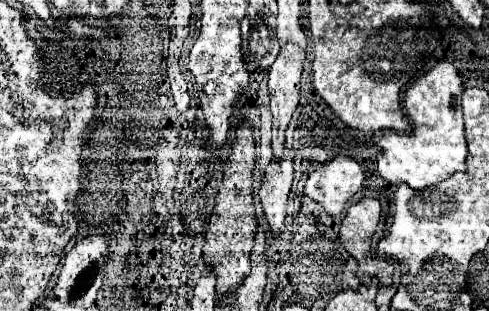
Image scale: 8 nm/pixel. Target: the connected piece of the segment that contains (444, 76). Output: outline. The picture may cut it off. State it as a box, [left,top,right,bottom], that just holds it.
[376,62,468,190]

